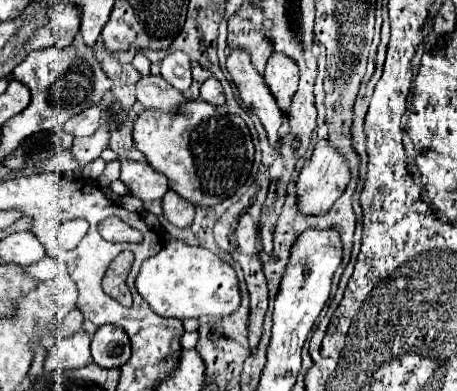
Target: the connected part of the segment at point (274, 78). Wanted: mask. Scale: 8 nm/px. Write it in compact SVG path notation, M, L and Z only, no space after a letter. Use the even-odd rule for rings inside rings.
M274 52L268 58L266 70L264 70L264 80L274 94L280 110L288 110L292 96L298 88L298 68L294 60L288 60L288 56Z

